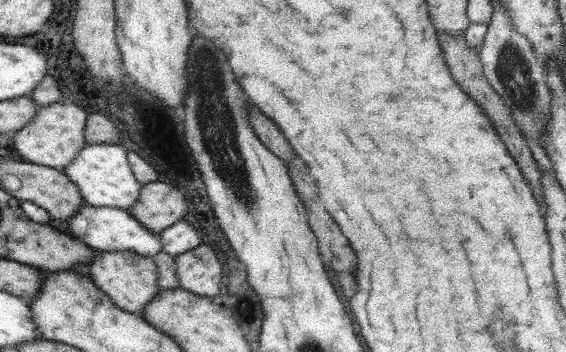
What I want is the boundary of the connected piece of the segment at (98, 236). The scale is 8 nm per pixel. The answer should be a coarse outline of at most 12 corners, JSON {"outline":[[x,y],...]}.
{"outline":[[84,205],[67,221],[73,236],[102,252],[154,258],[160,234],[130,211]]}

